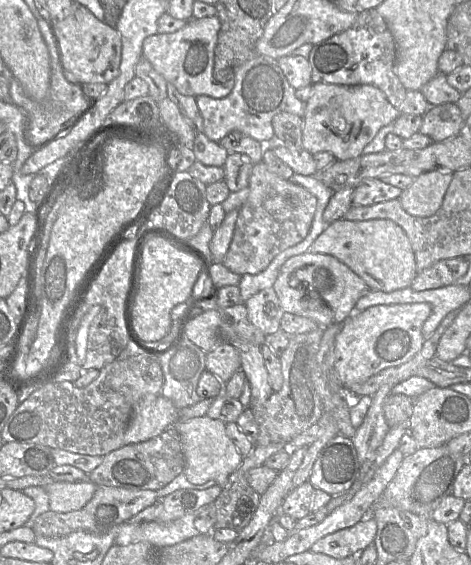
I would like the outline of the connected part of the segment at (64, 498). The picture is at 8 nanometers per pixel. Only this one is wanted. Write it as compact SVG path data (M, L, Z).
M52 482L43 487L49 498L49 508L58 513L80 510L93 497L96 485L83 482Z

